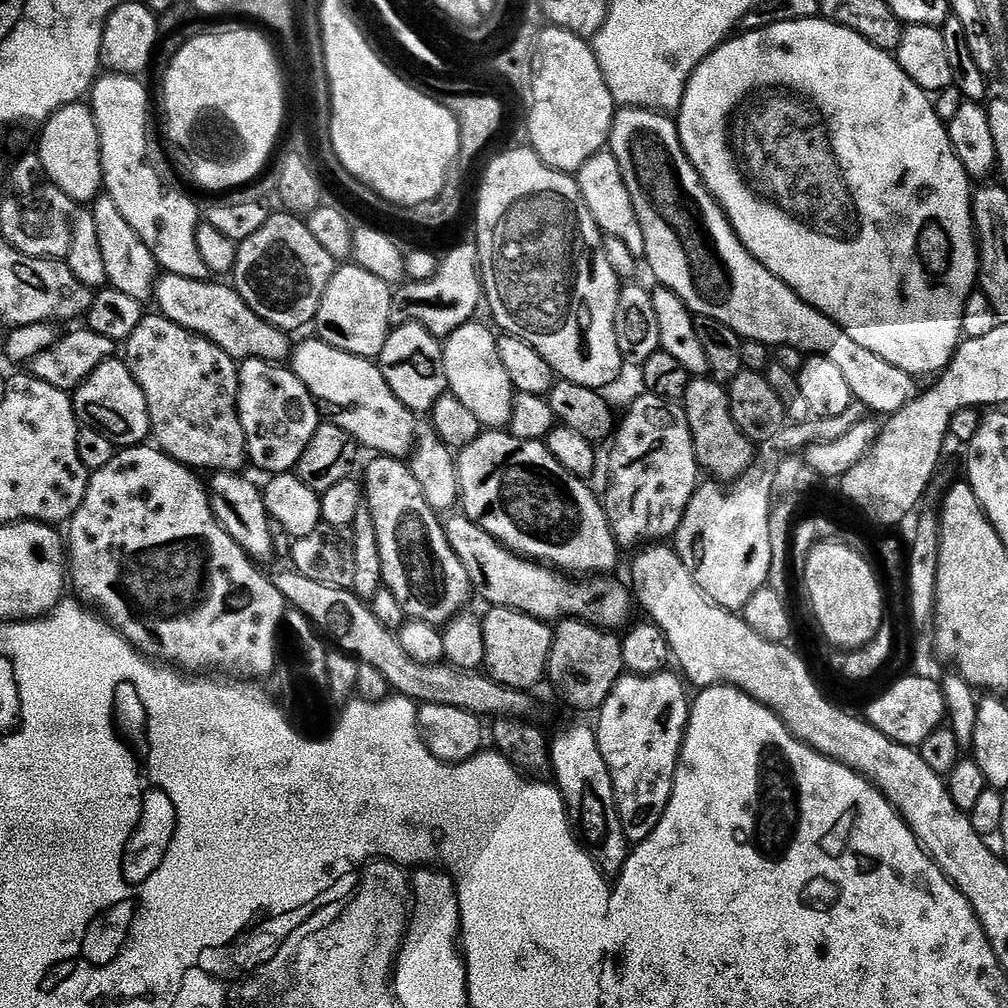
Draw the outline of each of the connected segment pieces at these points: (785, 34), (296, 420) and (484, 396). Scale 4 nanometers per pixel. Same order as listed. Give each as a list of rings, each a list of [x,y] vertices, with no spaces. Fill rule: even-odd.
[[[817,18],[811,20],[778,21],[776,25],[745,31],[743,34],[736,34],[725,40],[720,47],[715,48],[694,70],[694,74],[688,83],[688,90],[684,95],[684,101],[678,109],[678,127],[680,129],[682,146],[686,150],[690,162],[696,167],[698,174],[704,180],[704,184],[708,187],[712,197],[724,207],[724,212],[728,215],[729,222],[736,229],[736,236],[746,246],[748,253],[758,262],[762,262],[762,266],[766,266],[766,270],[770,270],[770,274],[777,276],[798,299],[805,300],[811,308],[817,308],[819,312],[829,316],[838,327],[846,330],[846,334],[850,334],[850,338],[854,338],[854,342],[858,342],[858,346],[866,346],[866,350],[870,350],[870,354],[878,354],[878,358],[886,358],[886,362],[890,362],[890,366],[898,366],[898,370],[906,370],[906,374],[910,374],[913,378],[928,376],[931,372],[939,374],[952,361],[952,356],[962,343],[960,331],[964,328],[964,320],[960,315],[963,314],[964,307],[967,306],[968,299],[972,296],[972,288],[974,292],[974,289],[977,287],[980,274],[980,249],[978,247],[976,225],[972,219],[974,184],[950,142],[945,121],[943,119],[940,121],[940,116],[936,113],[935,106],[928,100],[931,100],[929,93],[923,92],[905,74],[899,59],[895,55],[878,50],[869,40],[862,38],[854,30],[832,24],[823,18]],[[767,88],[781,88],[784,92],[793,92],[794,95],[801,96],[801,100],[744,100],[747,96],[754,95],[755,92],[766,91]]]
[[[245,360],[239,365],[238,408],[242,430],[248,443],[248,459],[267,474],[292,472],[306,446],[322,423],[318,401],[292,371],[266,360]],[[317,408],[317,409],[316,409]],[[320,411],[320,412],[319,412]]]
[[[476,323],[463,324],[443,341],[448,392],[472,411],[485,429],[500,430],[511,425],[518,393],[510,382],[510,374],[506,374],[506,366],[502,366],[496,345],[497,333],[491,327]]]

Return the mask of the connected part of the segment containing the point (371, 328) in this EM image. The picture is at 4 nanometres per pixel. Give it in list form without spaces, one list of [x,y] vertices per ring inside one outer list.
[[[348,262],[337,267],[336,273],[330,278],[330,286],[326,286],[326,294],[322,294],[322,302],[318,306],[318,314],[314,321],[315,335],[343,352],[355,356],[379,358],[382,354],[382,346],[386,346],[388,333],[393,327],[393,295],[393,289],[386,282],[382,282],[382,278],[374,278],[374,274],[370,274],[364,268],[357,268],[355,263]]]

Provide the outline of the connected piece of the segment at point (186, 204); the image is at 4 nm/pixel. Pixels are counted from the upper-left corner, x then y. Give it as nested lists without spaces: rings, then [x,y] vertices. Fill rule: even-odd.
[[[104,74],[92,85],[90,107],[100,135],[103,191],[118,206],[122,218],[130,222],[134,234],[142,238],[165,273],[208,280],[210,273],[206,262],[202,262],[202,254],[198,254],[196,241],[202,212],[186,193],[167,188],[148,161],[148,92],[142,81],[134,76]]]

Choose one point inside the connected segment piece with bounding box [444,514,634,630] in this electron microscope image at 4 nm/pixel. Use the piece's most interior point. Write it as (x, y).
(504, 579)

